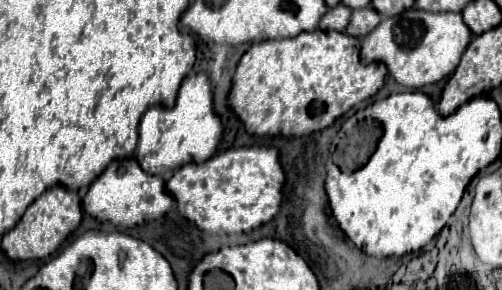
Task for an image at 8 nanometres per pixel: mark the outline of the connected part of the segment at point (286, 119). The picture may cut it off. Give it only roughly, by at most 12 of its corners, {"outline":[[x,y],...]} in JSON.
{"outline":[[360,41],[254,43],[230,109],[250,135],[330,127],[384,85]]}

